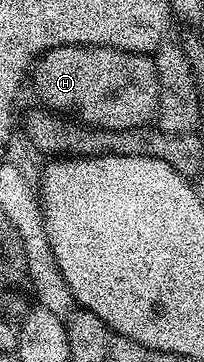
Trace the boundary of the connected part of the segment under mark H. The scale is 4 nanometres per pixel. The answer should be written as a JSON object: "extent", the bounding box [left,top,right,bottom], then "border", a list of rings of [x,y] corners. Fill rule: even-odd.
{"extent":[30,47,160,129],"border":[[[55,47],[36,60],[30,71],[30,83],[36,86],[36,95],[41,99],[43,106],[53,113],[65,113],[64,111],[76,111],[81,124],[97,129],[134,129],[153,122],[156,107],[160,103],[160,86],[158,85],[158,69],[156,60],[151,54],[138,51],[119,51],[116,47]]]}

